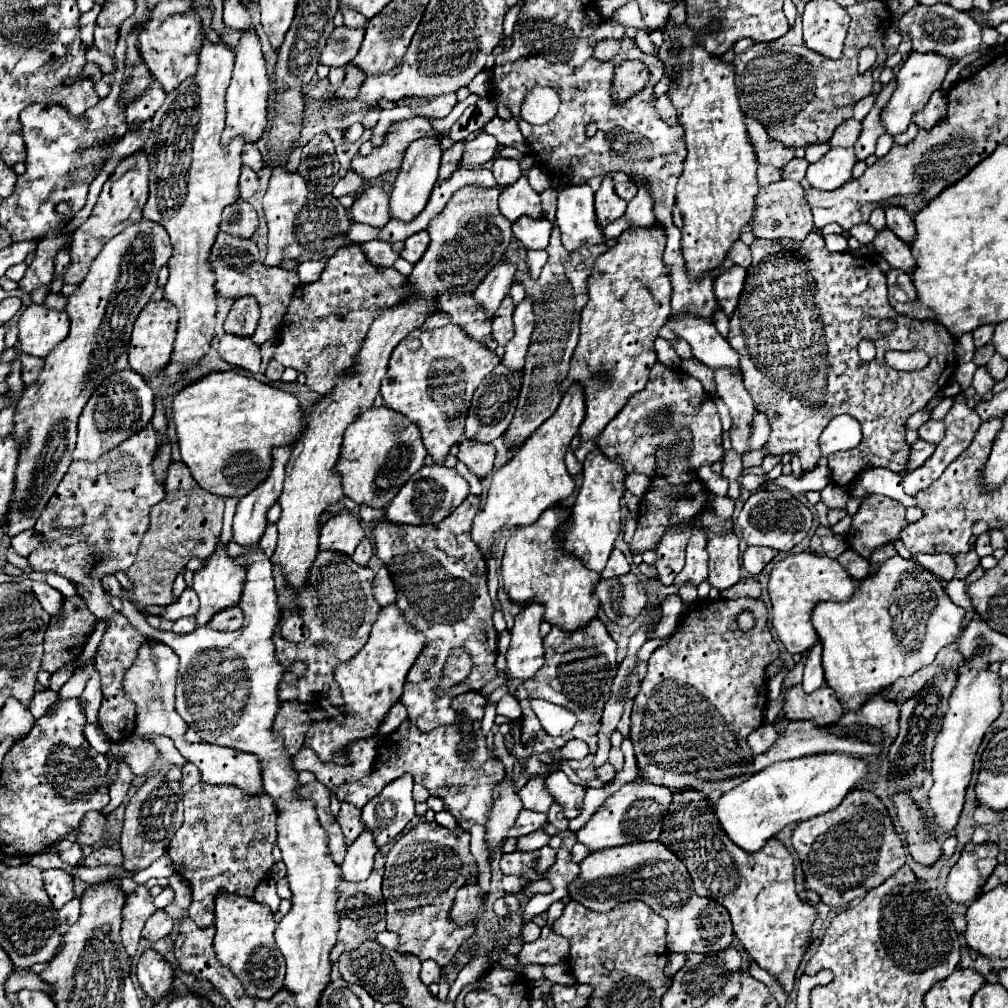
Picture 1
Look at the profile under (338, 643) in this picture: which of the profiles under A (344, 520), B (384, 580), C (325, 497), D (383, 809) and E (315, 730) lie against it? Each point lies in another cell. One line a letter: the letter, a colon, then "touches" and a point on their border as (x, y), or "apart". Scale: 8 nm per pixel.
A: touches (336, 552)
B: touches (372, 592)
C: touches (304, 585)
D: apart
E: touches (349, 660)

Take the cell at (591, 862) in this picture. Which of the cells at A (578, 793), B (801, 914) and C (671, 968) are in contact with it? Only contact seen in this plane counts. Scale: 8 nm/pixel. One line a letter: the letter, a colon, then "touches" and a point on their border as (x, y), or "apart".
A: apart
B: touches (693, 885)
C: touches (677, 952)

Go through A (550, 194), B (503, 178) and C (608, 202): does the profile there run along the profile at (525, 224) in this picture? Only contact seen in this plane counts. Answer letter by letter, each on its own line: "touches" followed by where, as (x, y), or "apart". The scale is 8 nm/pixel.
A: touches (546, 219)
B: apart
C: apart

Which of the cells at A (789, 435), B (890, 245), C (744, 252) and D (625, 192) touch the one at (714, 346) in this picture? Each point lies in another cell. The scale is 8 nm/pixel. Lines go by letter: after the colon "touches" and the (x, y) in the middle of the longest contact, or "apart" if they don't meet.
A: touches (736, 352)
B: apart
C: apart
D: apart

